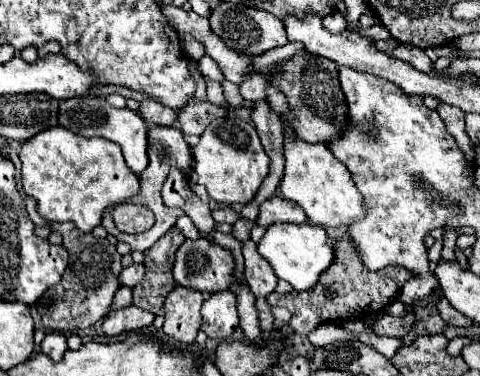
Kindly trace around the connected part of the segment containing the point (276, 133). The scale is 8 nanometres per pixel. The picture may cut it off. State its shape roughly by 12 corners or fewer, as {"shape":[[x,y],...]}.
{"shape":[[266,101],[252,121],[270,157],[268,177],[240,217],[256,221],[260,203],[276,193],[284,173],[280,117]]}

